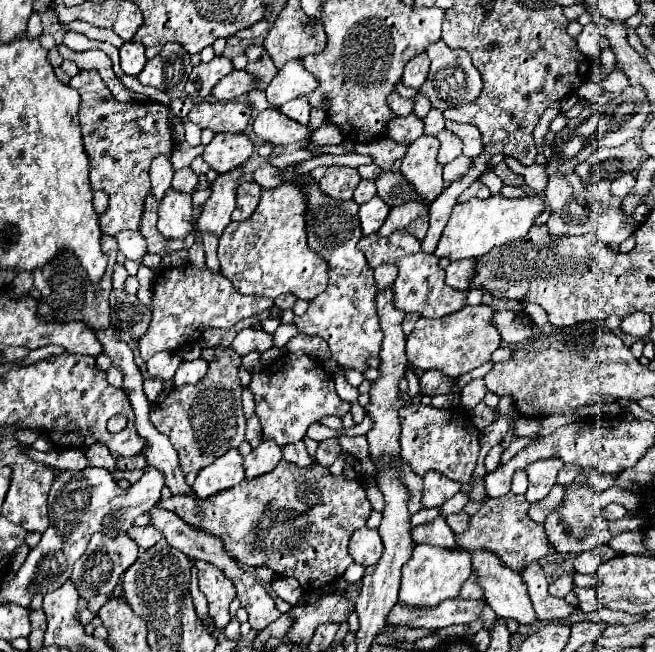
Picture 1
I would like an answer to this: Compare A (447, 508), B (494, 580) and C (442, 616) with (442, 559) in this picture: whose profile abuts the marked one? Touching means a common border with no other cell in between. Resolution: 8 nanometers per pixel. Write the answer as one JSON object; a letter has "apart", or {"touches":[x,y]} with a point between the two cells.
{"A":"apart","B":{"touches":[471,561]},"C":{"touches":[426,609]}}

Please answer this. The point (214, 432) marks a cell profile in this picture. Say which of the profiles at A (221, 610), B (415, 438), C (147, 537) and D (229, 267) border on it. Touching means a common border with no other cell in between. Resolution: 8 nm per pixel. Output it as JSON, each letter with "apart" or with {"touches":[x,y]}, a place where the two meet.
{"A":"apart","B":"apart","C":"apart","D":"apart"}

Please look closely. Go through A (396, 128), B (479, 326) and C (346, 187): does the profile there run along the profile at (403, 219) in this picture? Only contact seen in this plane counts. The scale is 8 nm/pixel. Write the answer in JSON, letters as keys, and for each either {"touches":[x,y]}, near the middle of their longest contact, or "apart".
{"A":"apart","B":"apart","C":"apart"}

